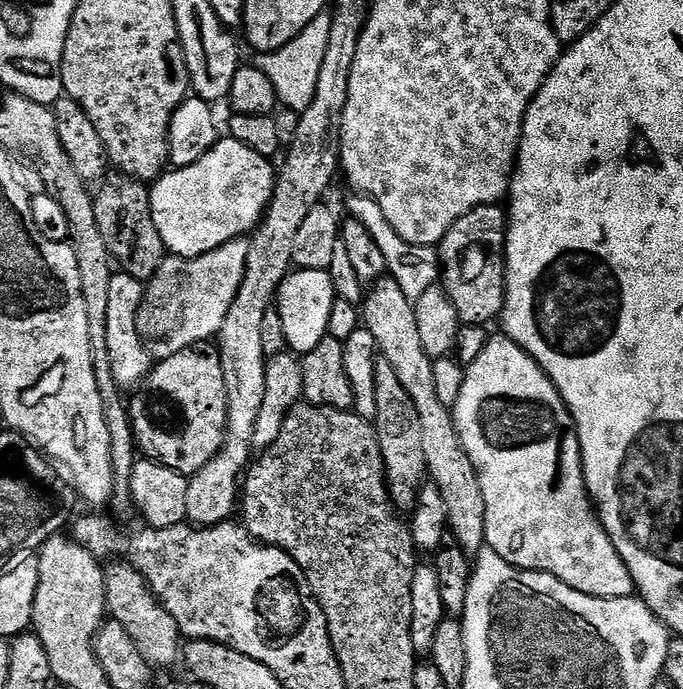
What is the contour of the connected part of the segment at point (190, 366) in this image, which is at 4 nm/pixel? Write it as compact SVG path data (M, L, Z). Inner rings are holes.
M207 347L187 348L174 358L166 358L153 363L143 384L135 389L136 397L128 404L128 417L132 420L132 438L137 449L147 459L157 460L162 466L180 472L191 478L218 450L224 441L224 431L228 429L226 414L226 382L222 378L222 362L219 351L207 352Z

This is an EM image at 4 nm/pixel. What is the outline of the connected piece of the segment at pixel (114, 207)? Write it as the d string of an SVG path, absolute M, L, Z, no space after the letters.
M105 175L94 192L94 214L98 230L102 230L102 238L113 261L134 278L147 282L156 273L166 255L158 226L154 226L149 185L129 176Z

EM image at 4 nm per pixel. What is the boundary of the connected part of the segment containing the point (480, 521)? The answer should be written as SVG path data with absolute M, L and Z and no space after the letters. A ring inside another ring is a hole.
M381 276L365 291L362 326L374 334L377 353L383 360L390 362L390 366L394 366L398 382L402 382L406 394L410 394L414 410L418 410L418 422L422 425L422 450L426 454L428 467L427 479L438 486L442 494L451 539L468 557L475 558L486 546L486 498L482 498L482 486L478 482L474 462L470 462L470 454L466 454L462 446L462 438L452 419L452 409L438 402L438 394L434 391L433 361L426 354L422 338L418 335L415 303L402 294L402 288L393 276Z

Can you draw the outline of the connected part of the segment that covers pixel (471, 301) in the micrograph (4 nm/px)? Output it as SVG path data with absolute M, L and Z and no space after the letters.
M484 204L480 208L470 210L442 237L438 245L440 254L440 280L444 293L454 302L454 310L458 310L461 325L491 325L491 320L504 311L504 242L508 234L508 218L503 207Z

